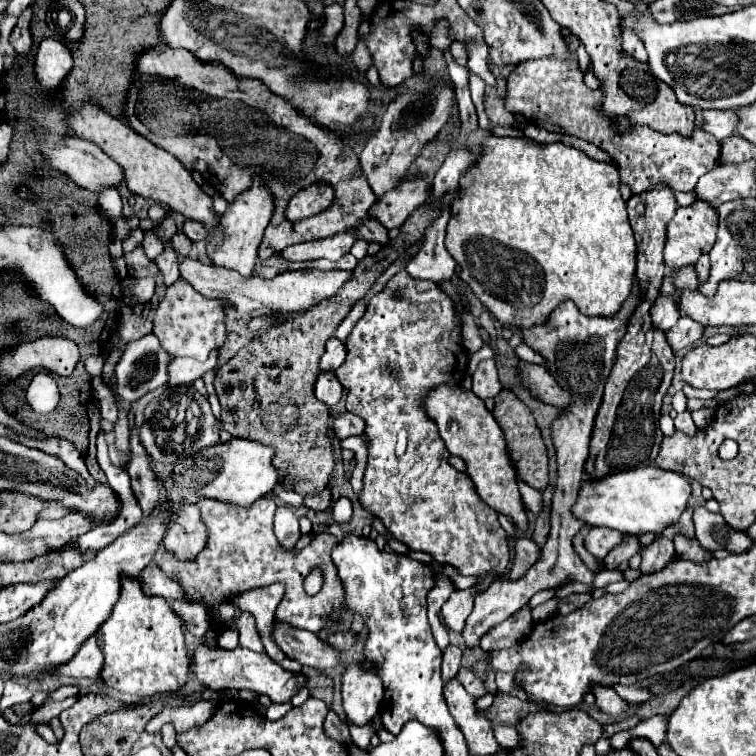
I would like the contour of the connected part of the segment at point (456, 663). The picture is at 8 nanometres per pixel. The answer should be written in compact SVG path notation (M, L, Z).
M448 646L444 650L444 658L442 658L442 680L448 682L450 678L456 676L458 668L460 668L460 660L462 660L462 648L460 646Z

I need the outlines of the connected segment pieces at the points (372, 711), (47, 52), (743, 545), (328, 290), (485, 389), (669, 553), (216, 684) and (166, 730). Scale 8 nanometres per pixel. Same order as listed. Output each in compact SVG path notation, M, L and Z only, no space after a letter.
M360 662L346 664L342 672L342 702L348 720L356 726L368 724L380 710L384 696L382 680L366 672Z
M54 38L42 40L36 54L36 78L46 92L54 92L72 68L70 50Z
M696 506L692 514L696 526L698 542L714 552L714 550L728 550L734 554L746 552L752 546L752 538L746 532L738 532L726 524L722 514L714 514L704 506Z
M182 260L180 266L182 278L186 278L202 296L206 298L226 298L238 312L254 312L258 308L270 308L272 312L280 314L300 314L314 306L318 306L322 300L332 298L350 278L352 272L348 270L298 270L298 272L284 272L276 278L264 280L258 276L242 278L236 270L226 270L222 266L214 264L202 264L198 260Z
M482 360L472 374L472 392L478 394L478 398L486 400L490 396L496 396L502 390L502 384L498 380L496 362L494 360Z
M656 538L654 542L650 542L648 546L644 546L640 550L642 554L642 564L640 564L640 572L658 572L662 568L668 566L668 562L674 560L674 544L668 538Z
M200 644L194 650L192 656L192 672L194 676L212 690L252 690L256 694L266 694L272 698L272 702L288 702L296 690L298 684L304 684L304 674L292 674L278 666L266 652L252 652L248 648L234 648L224 650L220 646L206 646Z
M171 723L165 724L161 729L162 740L168 749L172 749L176 745L176 731Z

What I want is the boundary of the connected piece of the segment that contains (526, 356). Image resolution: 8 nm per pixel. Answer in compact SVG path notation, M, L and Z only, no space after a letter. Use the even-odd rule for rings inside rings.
M524 343L520 344L514 351L520 360L531 364L538 364L539 366L544 366L544 368L548 369L544 358Z

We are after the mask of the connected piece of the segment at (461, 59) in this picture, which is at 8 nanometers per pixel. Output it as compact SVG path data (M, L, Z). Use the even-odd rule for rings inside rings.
M454 42L454 44L450 46L450 54L452 54L454 62L458 62L460 66L466 66L466 62L468 62L468 52L466 52L466 46L464 46L464 44Z

